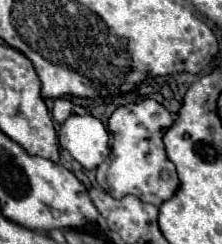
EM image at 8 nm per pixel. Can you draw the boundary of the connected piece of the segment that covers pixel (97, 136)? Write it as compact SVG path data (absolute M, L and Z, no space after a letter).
M71 115L59 131L59 143L85 169L97 169L109 155L109 131L93 115Z

